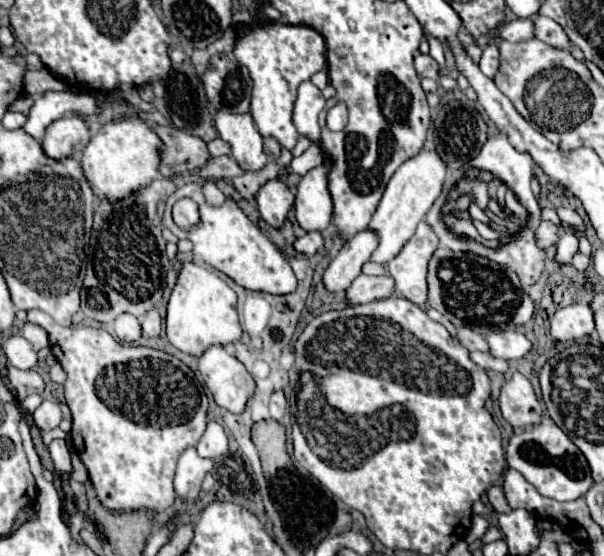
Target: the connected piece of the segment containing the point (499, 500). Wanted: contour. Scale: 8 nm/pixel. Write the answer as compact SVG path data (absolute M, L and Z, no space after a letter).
M491 486L489 492L487 492L487 498L489 498L489 502L491 502L493 508L499 508L501 512L509 512L511 510L509 504L505 502L505 492L503 492L501 486Z

